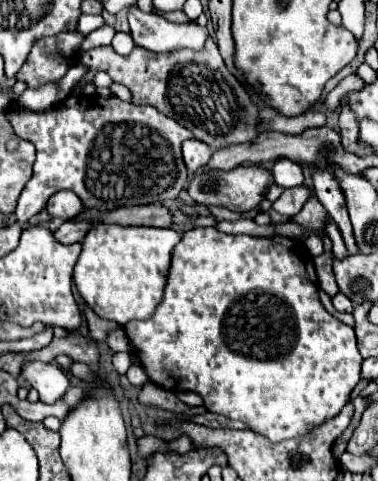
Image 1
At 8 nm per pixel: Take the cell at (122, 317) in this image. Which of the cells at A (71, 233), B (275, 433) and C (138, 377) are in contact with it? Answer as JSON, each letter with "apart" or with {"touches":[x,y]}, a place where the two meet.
{"A":{"touches":[86,232]},"B":{"touches":[164,288]},"C":"apart"}

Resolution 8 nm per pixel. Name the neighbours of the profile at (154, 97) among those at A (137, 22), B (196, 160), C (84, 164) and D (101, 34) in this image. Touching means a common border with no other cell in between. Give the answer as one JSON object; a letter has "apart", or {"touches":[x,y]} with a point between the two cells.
{"A":{"touches":[173,49]},"B":{"touches":[204,142]},"C":{"touches":[166,115]},"D":{"touches":[96,47]}}

